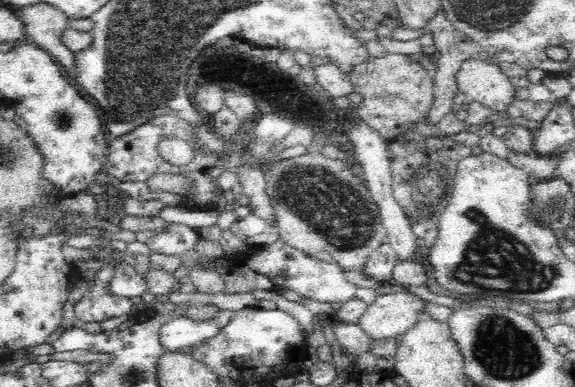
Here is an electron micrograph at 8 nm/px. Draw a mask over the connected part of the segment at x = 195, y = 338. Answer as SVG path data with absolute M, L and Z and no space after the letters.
M180 316L166 321L159 328L157 339L165 352L178 353L184 346L193 348L200 342L211 339L220 330L214 319L192 322L189 318Z

